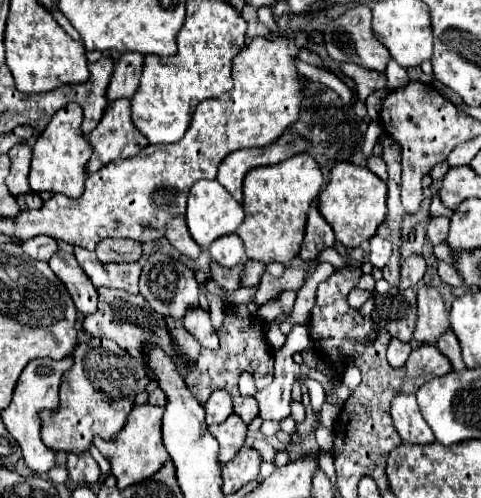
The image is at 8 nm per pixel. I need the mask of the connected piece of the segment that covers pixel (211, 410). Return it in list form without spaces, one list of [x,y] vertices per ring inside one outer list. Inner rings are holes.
[[[217,390],[209,396],[209,400],[203,404],[205,408],[205,414],[207,414],[207,426],[213,426],[213,424],[221,424],[229,418],[229,414],[233,412],[231,410],[231,398],[225,390]]]

